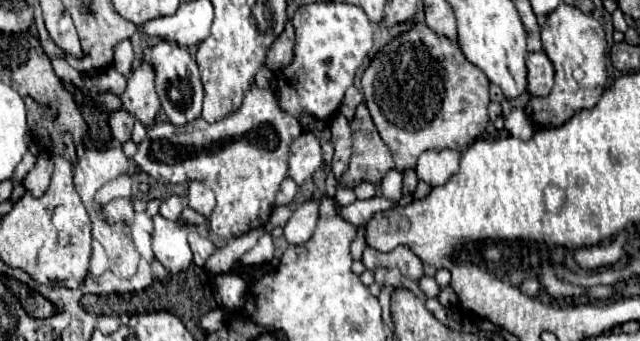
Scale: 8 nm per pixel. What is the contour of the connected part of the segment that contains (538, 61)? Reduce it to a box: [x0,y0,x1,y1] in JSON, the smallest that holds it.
[527,52,553,96]

